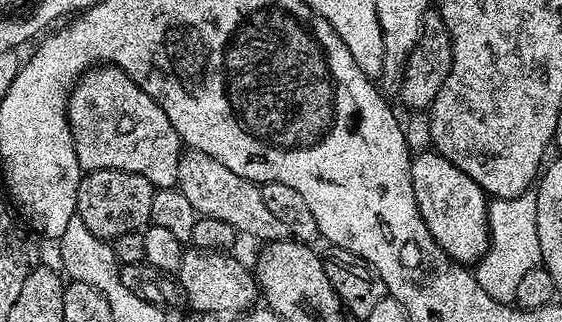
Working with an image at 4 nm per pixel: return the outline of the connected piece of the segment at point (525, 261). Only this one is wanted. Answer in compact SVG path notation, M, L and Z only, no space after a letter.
M527 191L516 198L489 201L487 214L489 244L486 253L476 264L476 282L499 306L514 304L516 286L528 274L528 270L539 267L542 262L540 238L536 234L536 198Z

